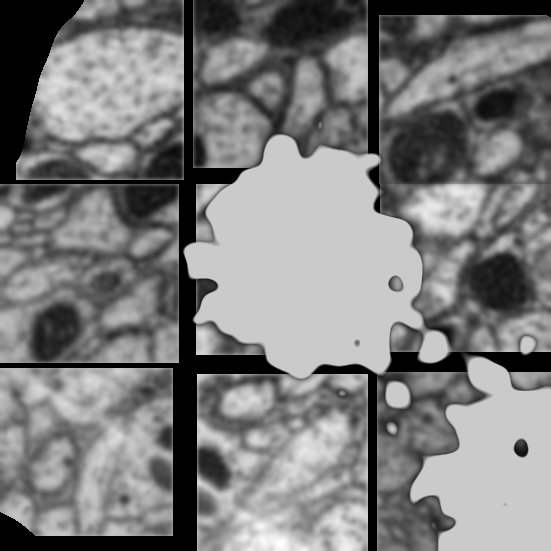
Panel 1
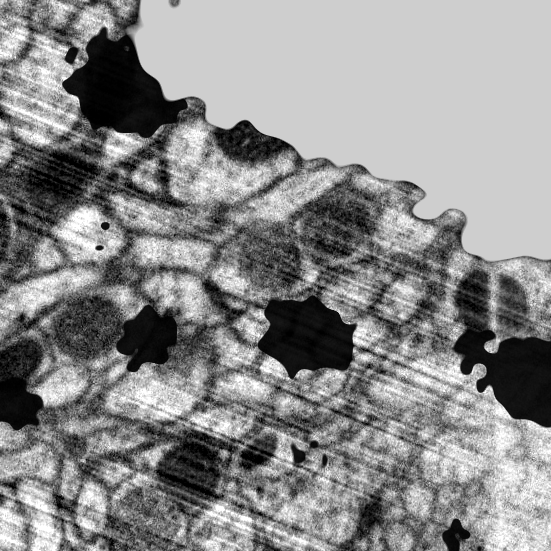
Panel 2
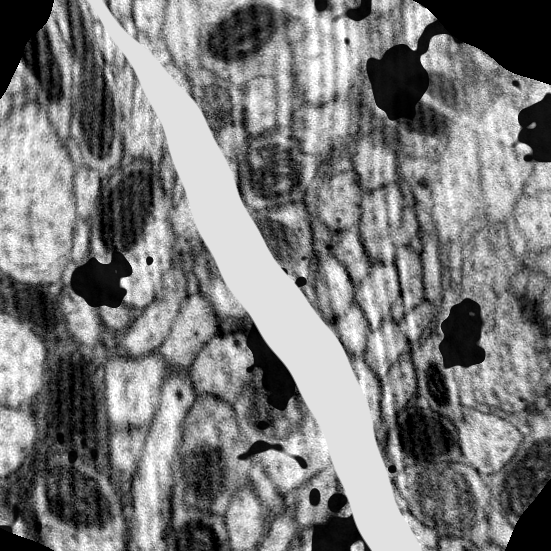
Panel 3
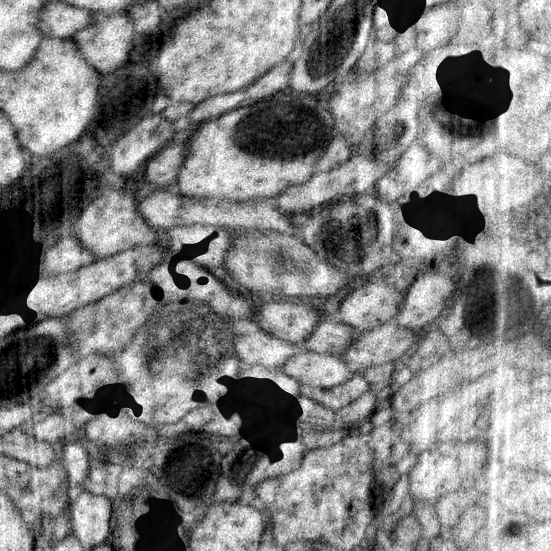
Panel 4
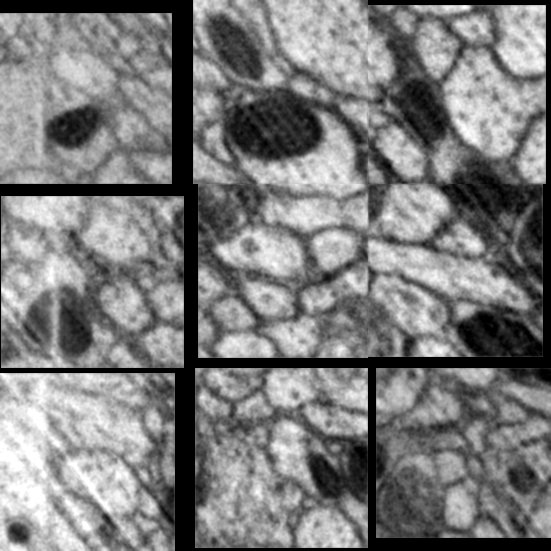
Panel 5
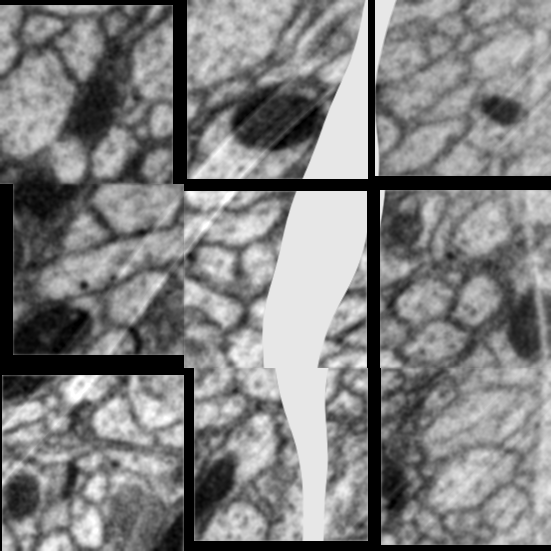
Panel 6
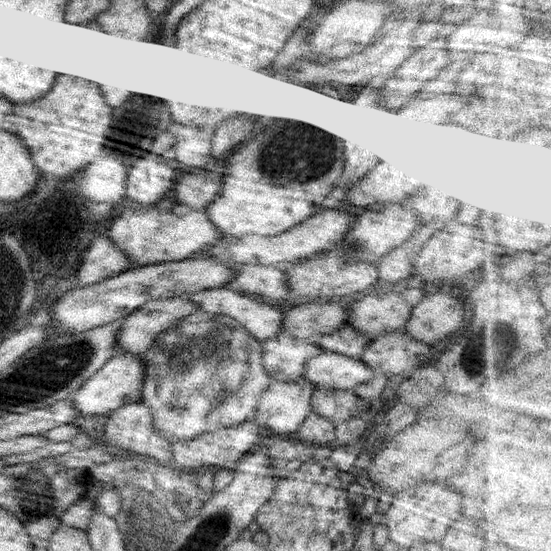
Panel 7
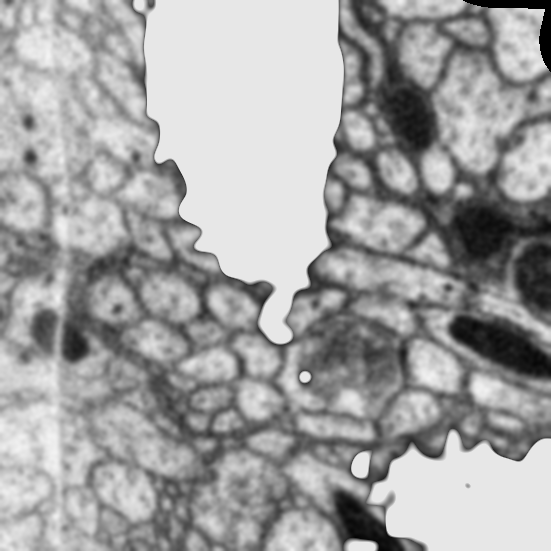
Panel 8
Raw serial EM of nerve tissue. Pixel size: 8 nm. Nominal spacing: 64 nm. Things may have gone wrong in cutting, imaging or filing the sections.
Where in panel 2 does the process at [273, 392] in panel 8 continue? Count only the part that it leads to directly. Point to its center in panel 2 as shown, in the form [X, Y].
[244, 386]

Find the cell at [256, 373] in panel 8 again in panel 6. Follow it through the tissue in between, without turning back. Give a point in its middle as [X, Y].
[248, 350]

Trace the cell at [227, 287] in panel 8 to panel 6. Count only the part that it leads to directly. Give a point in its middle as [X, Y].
[353, 311]

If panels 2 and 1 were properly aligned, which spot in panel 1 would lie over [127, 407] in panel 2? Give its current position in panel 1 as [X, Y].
[475, 198]

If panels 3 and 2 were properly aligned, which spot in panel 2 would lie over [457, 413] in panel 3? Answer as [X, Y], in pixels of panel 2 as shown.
[236, 492]

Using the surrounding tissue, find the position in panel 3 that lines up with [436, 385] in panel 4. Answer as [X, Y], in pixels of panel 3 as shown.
[462, 184]

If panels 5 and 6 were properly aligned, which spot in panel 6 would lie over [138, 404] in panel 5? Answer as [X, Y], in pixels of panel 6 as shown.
[447, 396]

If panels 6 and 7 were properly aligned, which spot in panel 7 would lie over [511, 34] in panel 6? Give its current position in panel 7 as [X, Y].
[475, 17]

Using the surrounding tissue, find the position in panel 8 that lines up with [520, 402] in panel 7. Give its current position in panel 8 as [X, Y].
[26, 378]

